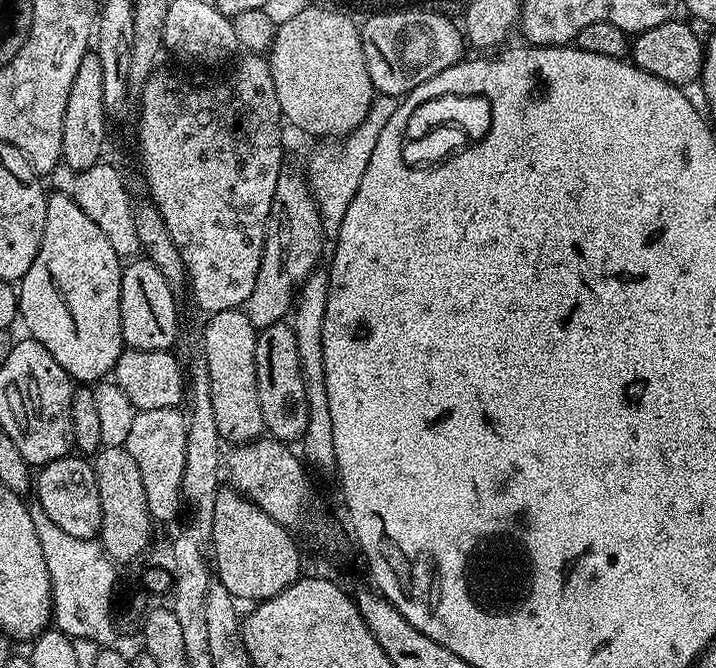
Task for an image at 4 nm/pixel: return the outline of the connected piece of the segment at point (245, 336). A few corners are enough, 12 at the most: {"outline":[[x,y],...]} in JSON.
{"outline":[[247,311],[211,313],[203,360],[221,441],[266,429]]}

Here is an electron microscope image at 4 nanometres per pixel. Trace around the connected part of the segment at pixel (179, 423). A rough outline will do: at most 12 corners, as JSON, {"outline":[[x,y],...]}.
{"outline":[[137,412],[126,434],[153,521],[181,511],[188,422]]}

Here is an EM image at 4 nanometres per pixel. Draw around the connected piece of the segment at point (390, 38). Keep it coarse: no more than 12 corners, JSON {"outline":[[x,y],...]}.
{"outline":[[439,16],[370,18],[377,93],[403,98],[462,59]]}

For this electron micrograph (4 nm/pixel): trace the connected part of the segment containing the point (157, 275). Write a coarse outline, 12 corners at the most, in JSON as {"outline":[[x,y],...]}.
{"outline":[[154,262],[120,273],[125,345],[176,340],[176,300]]}

